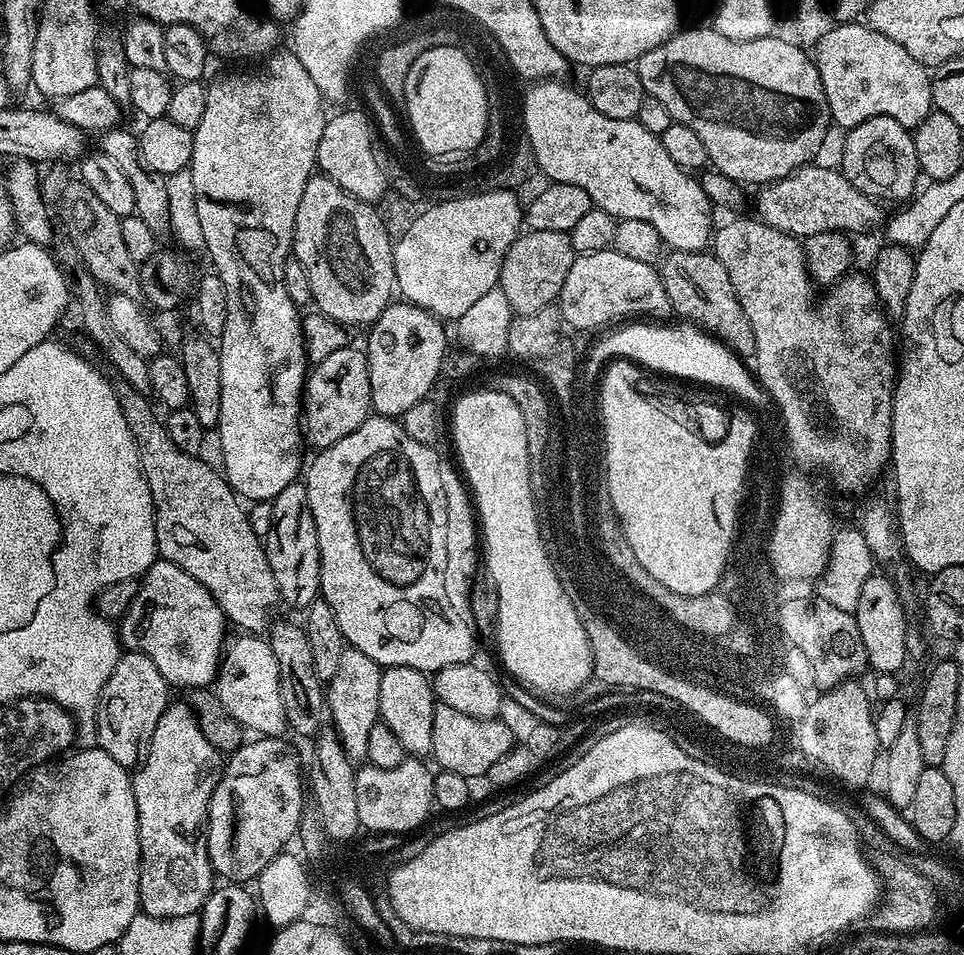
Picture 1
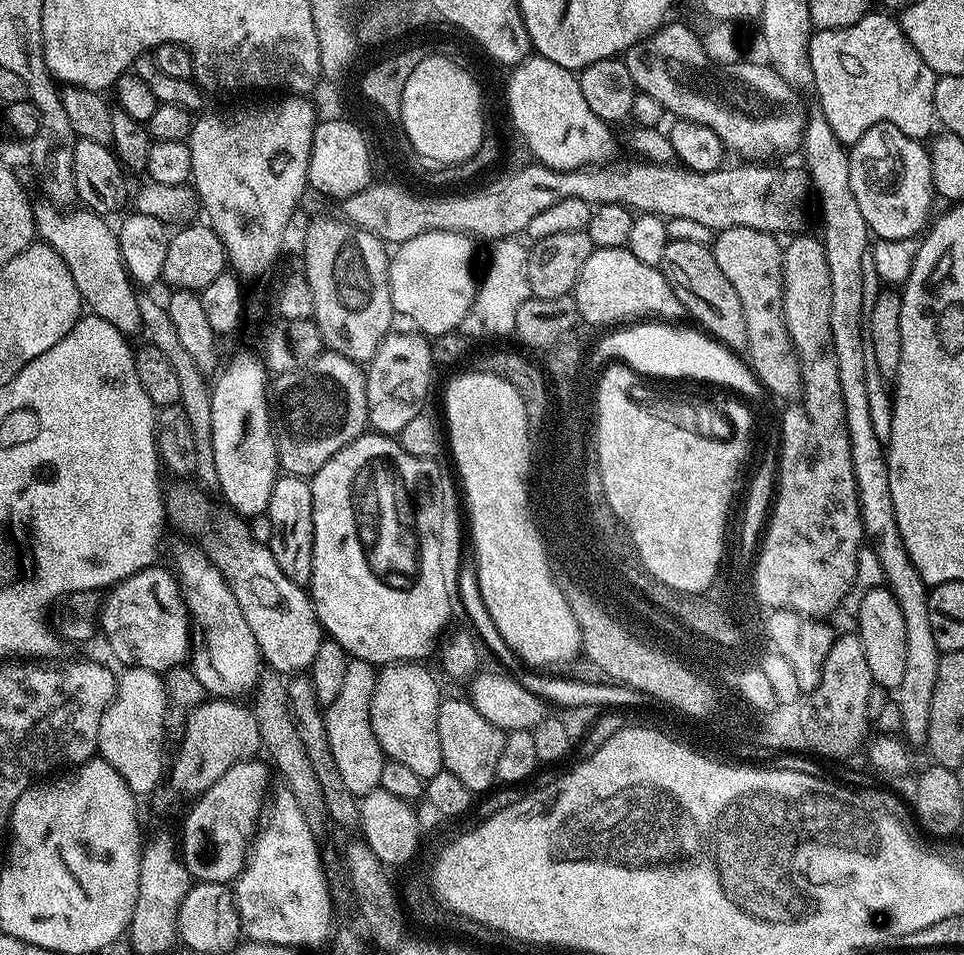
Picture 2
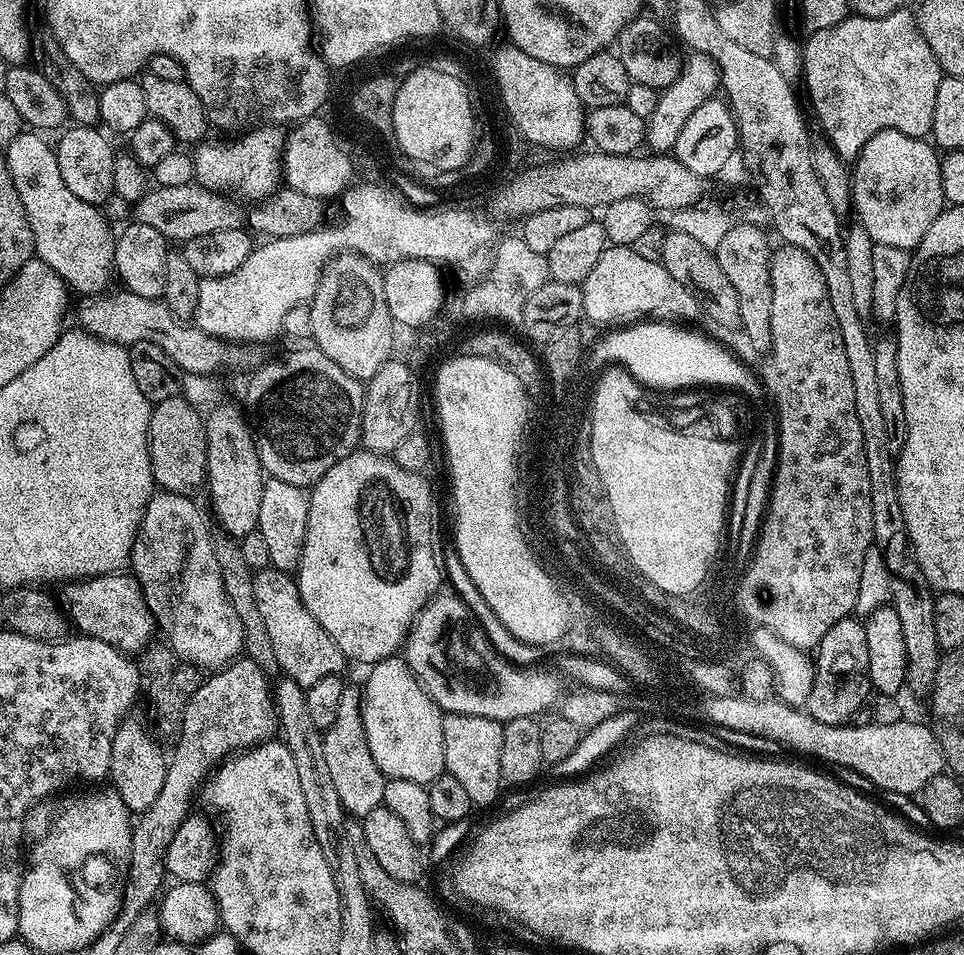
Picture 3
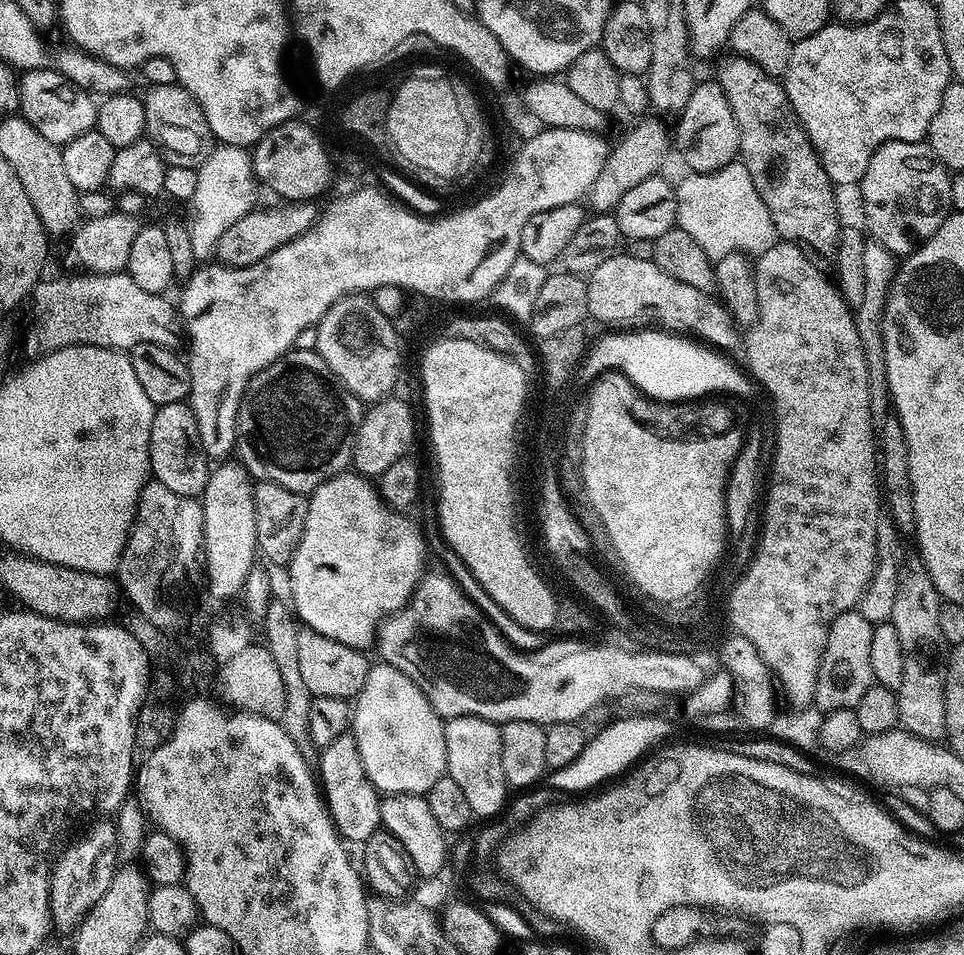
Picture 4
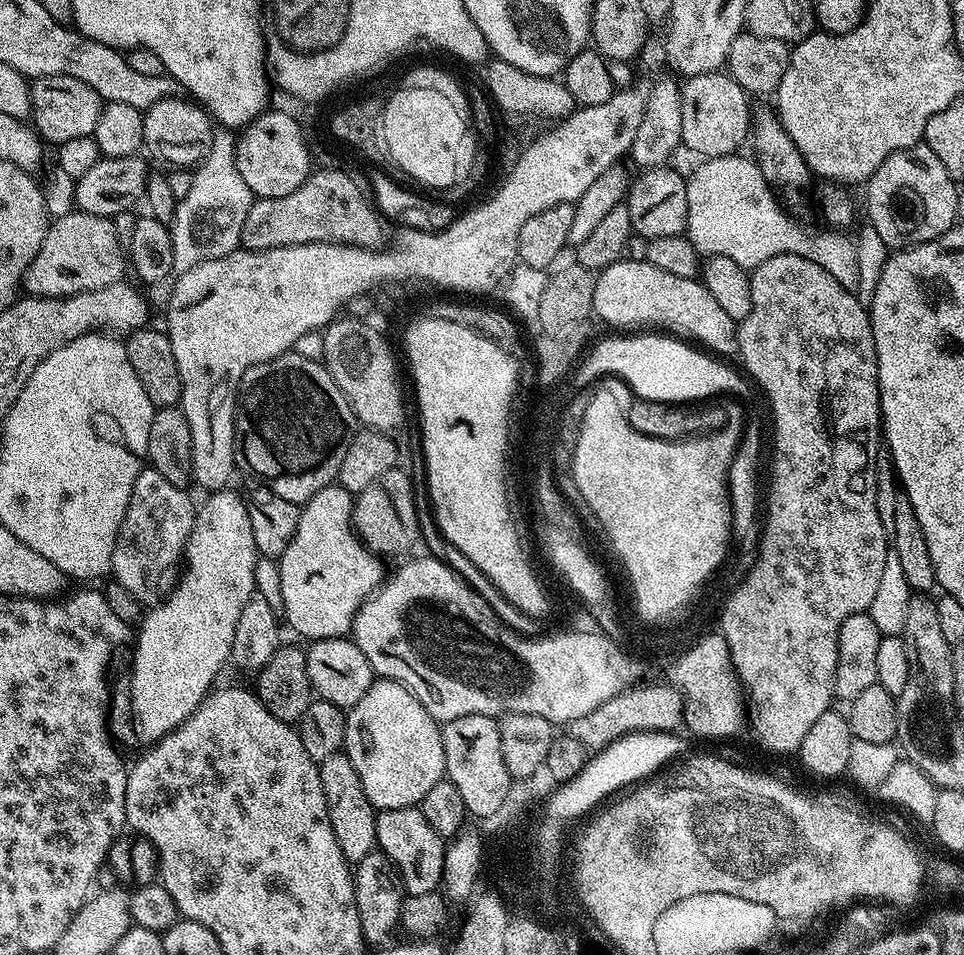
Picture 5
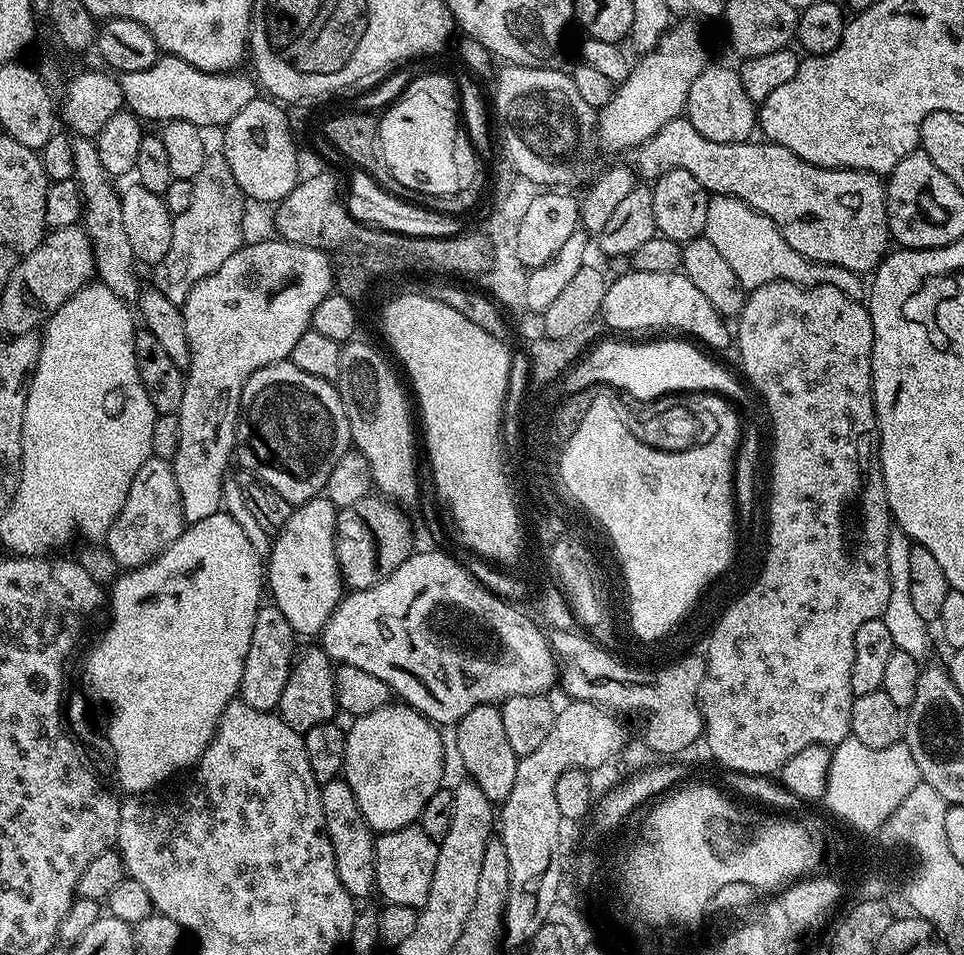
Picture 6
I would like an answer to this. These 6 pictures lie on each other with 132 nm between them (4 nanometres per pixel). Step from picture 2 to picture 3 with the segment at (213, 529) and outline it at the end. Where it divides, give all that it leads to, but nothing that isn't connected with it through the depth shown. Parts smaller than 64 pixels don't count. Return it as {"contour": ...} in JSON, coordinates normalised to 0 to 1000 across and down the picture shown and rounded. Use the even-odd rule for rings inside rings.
{"contour":[[[277,593],[262,602],[261,609],[268,643],[272,643],[276,664],[280,664],[284,689],[288,689],[290,704],[316,723],[326,718],[330,710],[350,707],[354,703],[352,699],[359,695],[359,688],[349,680],[349,674],[340,667],[338,660],[330,655],[322,639],[317,639],[306,606],[300,600]]]}

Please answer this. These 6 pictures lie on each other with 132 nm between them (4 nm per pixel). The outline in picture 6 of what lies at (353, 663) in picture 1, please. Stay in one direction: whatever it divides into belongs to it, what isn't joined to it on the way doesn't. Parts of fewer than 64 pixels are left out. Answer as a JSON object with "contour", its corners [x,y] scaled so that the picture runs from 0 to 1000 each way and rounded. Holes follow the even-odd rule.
{"contour":[[[356,815],[338,819],[332,826],[334,852],[336,853],[336,870],[342,877],[342,886],[346,888],[346,907],[351,911],[351,924],[359,928],[366,943],[373,945],[377,938],[387,937],[390,928],[388,911],[388,890],[390,882],[386,866],[376,857],[376,848],[371,848],[371,836],[367,836],[367,827]]]}

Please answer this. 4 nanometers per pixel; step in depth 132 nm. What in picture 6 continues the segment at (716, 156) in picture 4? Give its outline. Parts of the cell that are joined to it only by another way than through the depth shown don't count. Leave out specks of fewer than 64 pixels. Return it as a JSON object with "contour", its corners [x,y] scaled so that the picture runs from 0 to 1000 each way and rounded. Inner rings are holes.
{"contour":[[[735,69],[724,82],[720,82],[720,90],[716,90],[716,98],[712,110],[712,124],[737,149],[761,149],[770,151],[781,146],[780,137],[786,134],[786,113],[774,98],[770,90],[767,74],[760,71],[742,71]]]}

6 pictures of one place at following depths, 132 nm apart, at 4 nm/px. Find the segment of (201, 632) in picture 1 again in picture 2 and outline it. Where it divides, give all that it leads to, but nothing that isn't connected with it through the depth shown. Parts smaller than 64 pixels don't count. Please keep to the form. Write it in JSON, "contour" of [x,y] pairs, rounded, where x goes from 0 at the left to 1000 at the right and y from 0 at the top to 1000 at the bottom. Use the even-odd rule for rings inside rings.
{"contour":[[[166,594],[148,595],[138,603],[132,603],[111,621],[113,624],[107,625],[103,661],[106,666],[108,662],[108,670],[124,697],[150,699],[169,706],[178,699],[188,698],[196,690],[201,677],[201,667],[195,647],[195,637],[191,634],[191,624],[187,620],[186,606],[175,596],[174,600],[172,596]]]}

